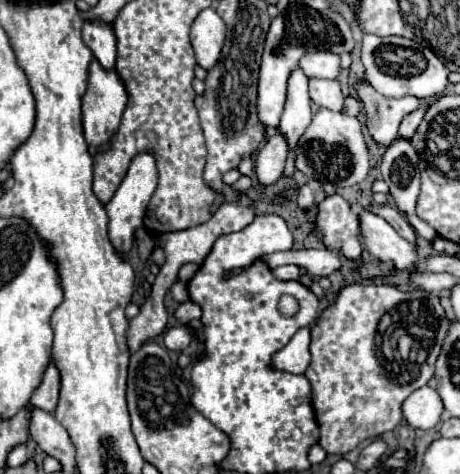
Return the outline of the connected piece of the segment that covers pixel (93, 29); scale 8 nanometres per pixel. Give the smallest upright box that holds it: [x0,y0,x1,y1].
[83,21,115,69]

